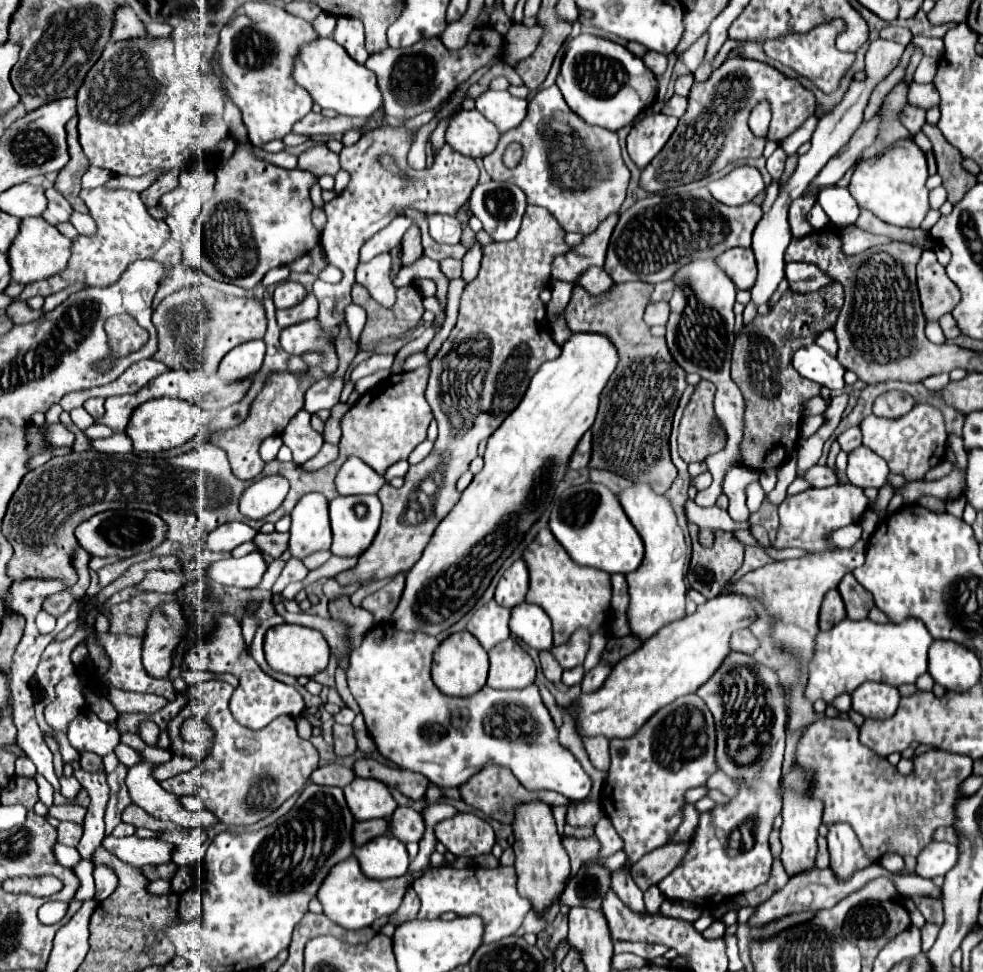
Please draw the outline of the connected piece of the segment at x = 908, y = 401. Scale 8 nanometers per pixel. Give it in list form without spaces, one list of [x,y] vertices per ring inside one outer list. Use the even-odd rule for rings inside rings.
[[[887,392],[881,394],[873,404],[873,414],[881,418],[901,418],[913,408],[913,398],[905,392]]]

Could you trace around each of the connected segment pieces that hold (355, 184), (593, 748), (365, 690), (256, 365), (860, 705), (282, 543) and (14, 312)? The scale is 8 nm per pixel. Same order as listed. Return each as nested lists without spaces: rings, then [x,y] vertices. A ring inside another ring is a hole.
[[[405,126],[399,128],[377,128],[373,132],[367,132],[361,136],[361,140],[353,146],[345,146],[341,150],[341,168],[349,172],[351,180],[347,188],[325,204],[327,224],[321,232],[321,248],[325,252],[325,258],[331,266],[339,268],[343,272],[343,280],[339,284],[327,284],[323,280],[315,280],[313,294],[319,300],[319,316],[317,322],[321,330],[335,342],[339,336],[341,324],[345,322],[345,308],[353,302],[351,300],[351,286],[355,282],[355,268],[359,264],[359,250],[361,246],[383,226],[387,226],[393,218],[405,212],[405,208],[419,210],[423,214],[451,214],[465,204],[465,200],[471,196],[471,190],[475,188],[479,180],[479,168],[471,156],[465,156],[461,152],[451,150],[449,144],[433,150],[433,164],[425,170],[413,170],[407,164],[407,152],[415,140],[415,132],[411,132]],[[381,152],[389,152],[397,164],[415,178],[415,184],[403,184],[403,180],[385,168],[379,166],[377,156]]]
[[[587,738],[587,742],[583,742],[583,744],[585,744],[589,760],[591,760],[591,764],[595,768],[598,768],[598,763],[606,763],[607,758],[608,762],[610,762],[609,742],[607,742],[607,738]]]
[[[379,622],[365,634],[361,646],[351,652],[351,666],[347,670],[349,690],[365,716],[367,730],[371,732],[381,756],[403,770],[423,774],[439,788],[461,786],[485,764],[499,764],[507,766],[527,790],[555,790],[569,800],[587,798],[591,792],[591,778],[575,756],[559,744],[557,728],[541,702],[537,686],[531,684],[527,690],[491,690],[485,686],[467,698],[445,696],[433,686],[429,674],[431,656],[437,646],[439,640],[435,636],[423,632],[403,632],[391,622]],[[493,712],[497,712],[497,734],[487,734],[485,722],[493,716]]]
[[[251,340],[235,346],[235,350],[227,352],[219,364],[217,376],[225,382],[235,382],[235,378],[247,378],[261,368],[265,358],[265,342]]]
[[[865,682],[853,694],[853,710],[865,718],[891,718],[899,706],[901,694],[895,686],[883,682]]]
[[[271,532],[271,534],[257,534],[253,538],[253,542],[257,544],[257,550],[261,554],[267,554],[271,558],[279,558],[285,550],[287,550],[287,542],[289,542],[289,533]]]
[[[13,300],[7,308],[7,316],[13,320],[13,324],[23,324],[23,322],[33,322],[35,318],[39,318],[41,310],[31,310],[25,300]]]

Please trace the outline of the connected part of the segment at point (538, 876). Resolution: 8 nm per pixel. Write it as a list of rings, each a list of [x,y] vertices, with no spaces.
[[[521,802],[519,806],[515,806],[513,812],[513,836],[515,836],[515,870],[517,870],[517,888],[519,894],[529,898],[533,902],[533,910],[541,912],[545,910],[555,896],[559,896],[565,888],[565,882],[569,878],[569,858],[567,852],[561,846],[561,836],[555,828],[555,820],[553,820],[553,812],[551,808],[541,802]]]

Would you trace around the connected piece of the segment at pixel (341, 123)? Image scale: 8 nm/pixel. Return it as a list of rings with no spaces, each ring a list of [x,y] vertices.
[[[307,114],[305,118],[301,118],[295,126],[293,132],[295,134],[303,134],[303,136],[317,136],[317,134],[343,134],[351,128],[361,128],[367,120],[363,118],[323,118],[321,114]]]

